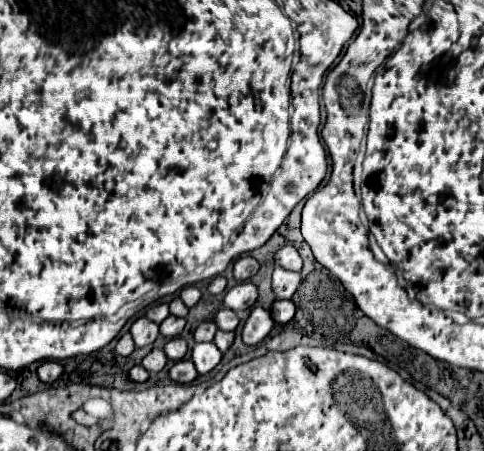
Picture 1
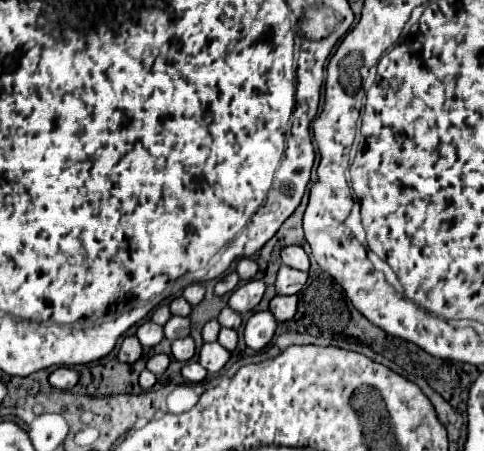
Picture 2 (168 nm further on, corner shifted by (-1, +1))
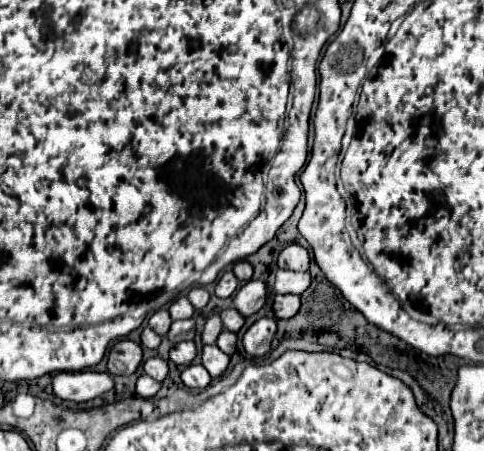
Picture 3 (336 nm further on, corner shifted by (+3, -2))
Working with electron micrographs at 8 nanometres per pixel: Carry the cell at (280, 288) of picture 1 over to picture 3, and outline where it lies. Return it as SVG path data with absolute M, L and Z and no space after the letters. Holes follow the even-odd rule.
M277 271L277 281L275 281L275 291L277 293L295 293L301 295L311 283L309 273L295 273L295 271Z

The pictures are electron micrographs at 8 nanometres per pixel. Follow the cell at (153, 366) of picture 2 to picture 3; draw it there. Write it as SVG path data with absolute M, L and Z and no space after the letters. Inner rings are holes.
M151 357L151 359L147 359L147 361L143 363L143 369L145 369L145 373L147 373L149 377L157 379L159 383L161 383L161 381L167 377L167 373L169 373L167 363L165 363L161 357Z

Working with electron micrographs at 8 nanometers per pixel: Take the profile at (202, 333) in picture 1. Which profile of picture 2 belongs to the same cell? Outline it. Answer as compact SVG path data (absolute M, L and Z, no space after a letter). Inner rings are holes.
M209 320L209 322L203 326L203 340L205 340L205 342L215 342L219 330L221 330L219 322L217 322L217 320Z

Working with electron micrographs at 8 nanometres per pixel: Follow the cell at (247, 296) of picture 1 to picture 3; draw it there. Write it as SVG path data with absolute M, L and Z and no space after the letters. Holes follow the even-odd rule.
M247 281L233 297L233 307L243 315L249 317L253 313L257 313L267 299L267 289L265 283L261 281Z

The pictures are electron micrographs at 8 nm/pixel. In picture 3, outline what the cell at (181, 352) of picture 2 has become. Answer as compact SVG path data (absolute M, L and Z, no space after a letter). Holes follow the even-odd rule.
M183 341L183 343L177 343L171 347L171 361L177 363L177 365L189 365L195 355L197 355L197 347L193 341Z

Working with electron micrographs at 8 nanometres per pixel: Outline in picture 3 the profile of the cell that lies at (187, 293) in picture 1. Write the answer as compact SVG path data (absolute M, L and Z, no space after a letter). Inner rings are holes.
M193 287L187 297L189 297L189 301L191 301L191 305L195 309L203 309L207 305L207 301L209 301L209 293L203 287Z

